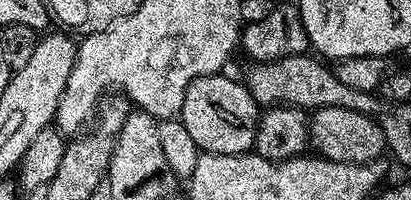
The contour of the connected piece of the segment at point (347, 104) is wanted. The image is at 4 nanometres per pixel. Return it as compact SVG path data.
M313 54L289 55L271 63L254 63L251 68L251 71L244 76L244 82L247 89L253 93L256 102L263 108L275 105L299 109L339 106L371 117L378 115L376 113L380 99L377 94L351 89L349 85L343 85L340 77L336 77L334 70Z

